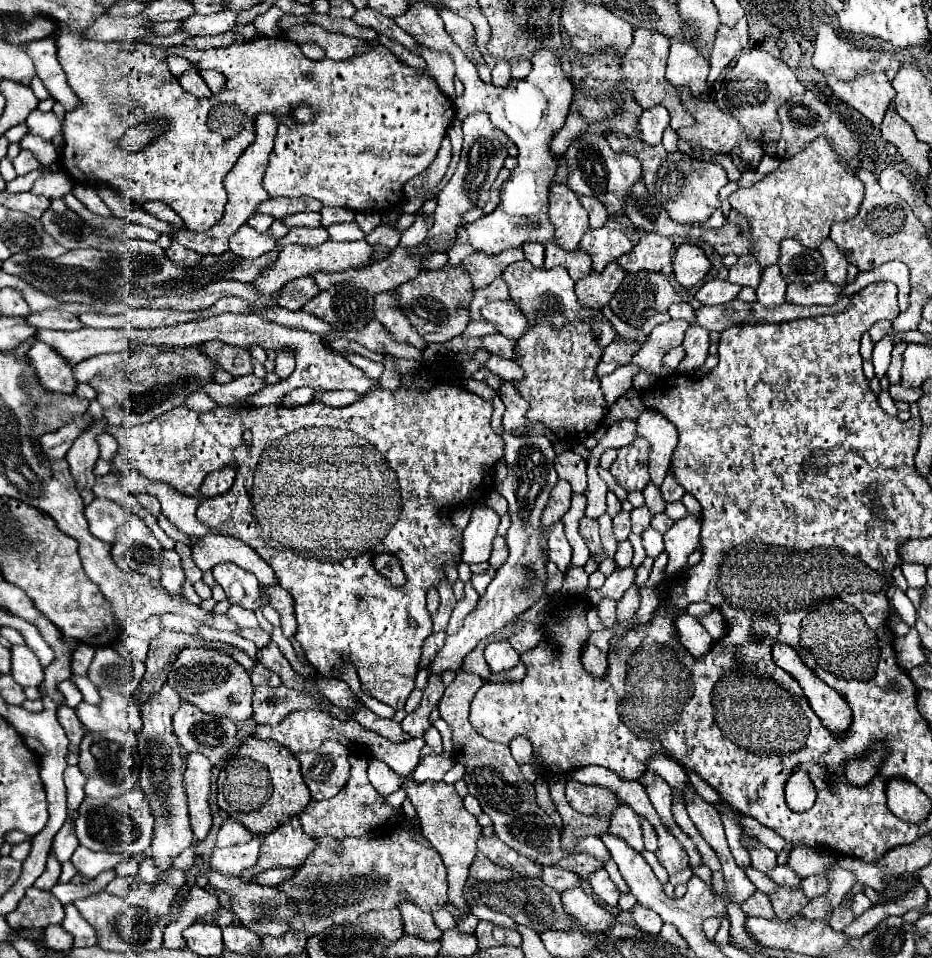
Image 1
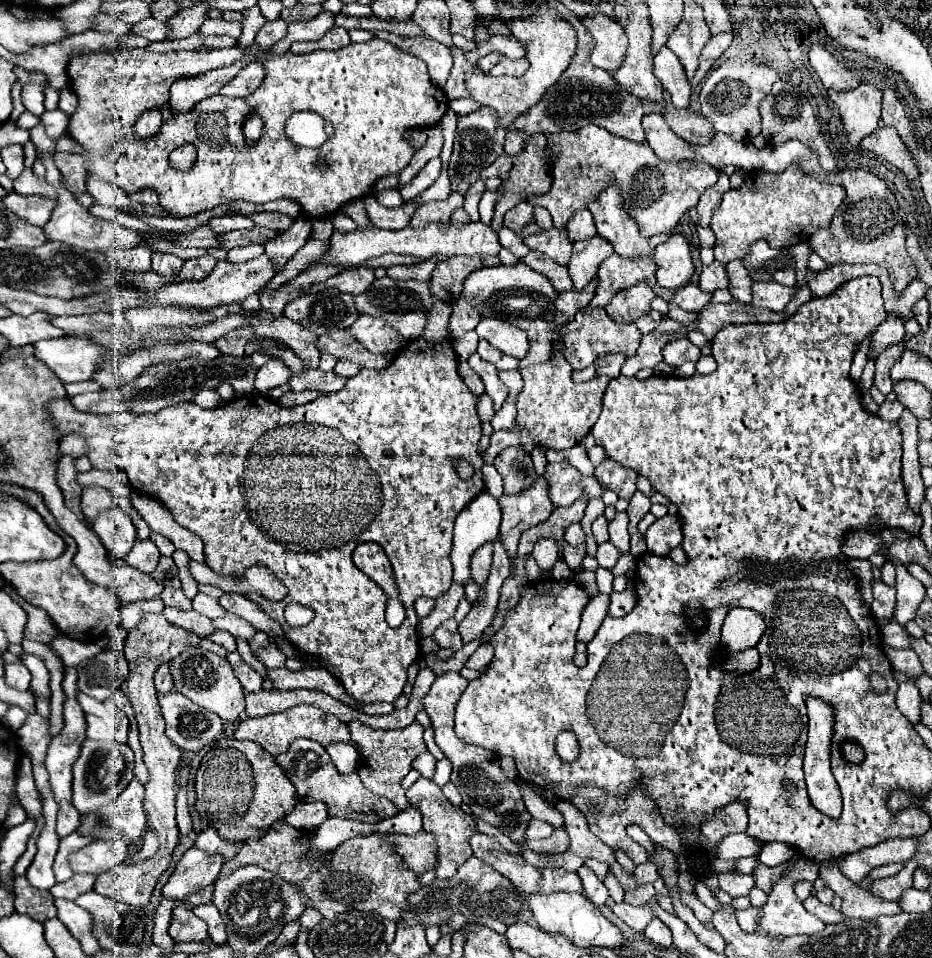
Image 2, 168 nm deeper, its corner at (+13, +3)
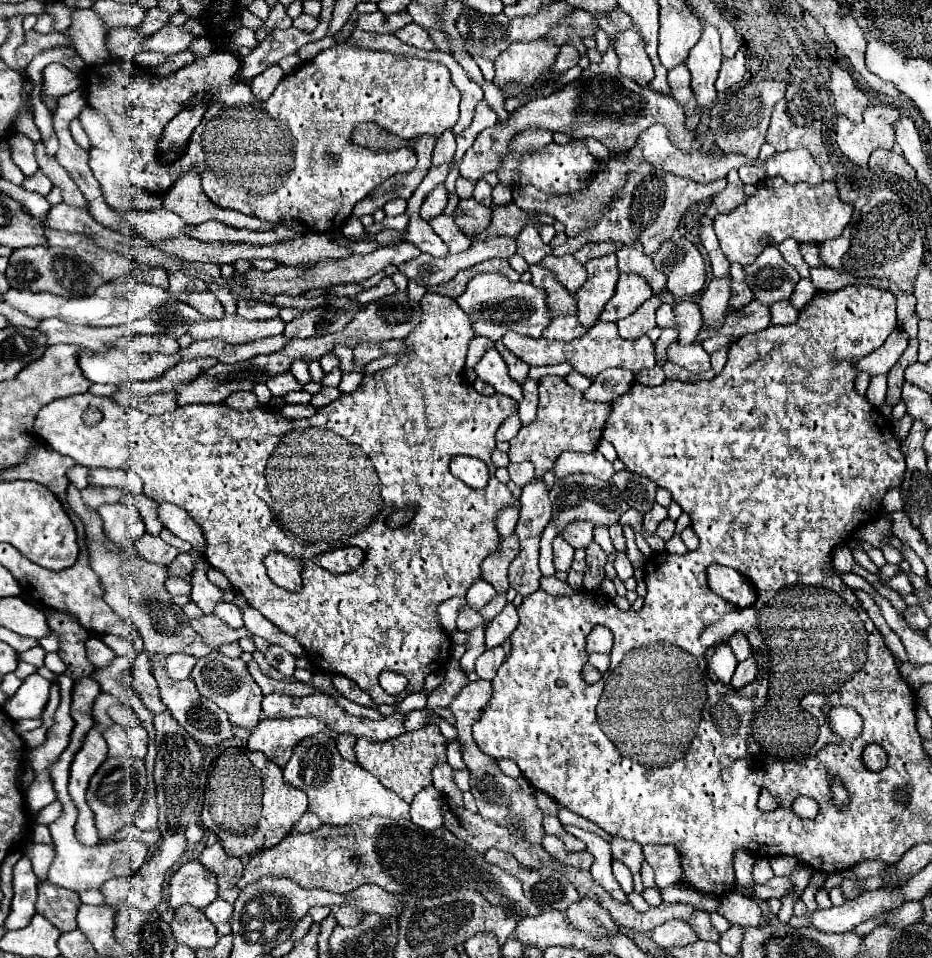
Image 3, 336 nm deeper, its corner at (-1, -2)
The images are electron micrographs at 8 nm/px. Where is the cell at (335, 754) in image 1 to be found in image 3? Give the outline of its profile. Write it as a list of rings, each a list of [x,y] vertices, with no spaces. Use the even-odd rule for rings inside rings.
[[[316,734],[310,738],[304,738],[296,750],[294,756],[284,766],[284,780],[302,792],[306,792],[310,800],[310,812],[314,812],[318,818],[322,818],[324,824],[350,824],[356,818],[370,818],[370,816],[386,816],[386,818],[410,818],[410,806],[398,796],[386,790],[378,778],[366,770],[362,770],[358,764],[344,760],[338,750],[336,742],[326,734]]]

